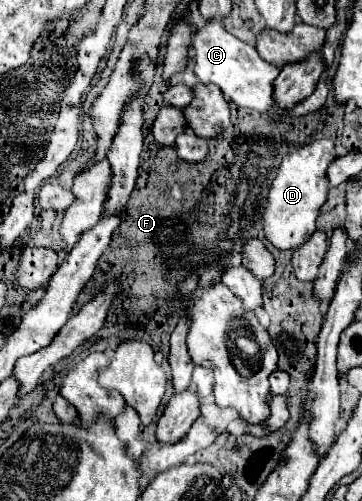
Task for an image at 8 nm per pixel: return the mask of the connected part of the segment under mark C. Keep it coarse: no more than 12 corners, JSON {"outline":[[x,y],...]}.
{"outline":[[218,20],[196,30],[194,74],[234,104],[272,108],[274,72]]}

